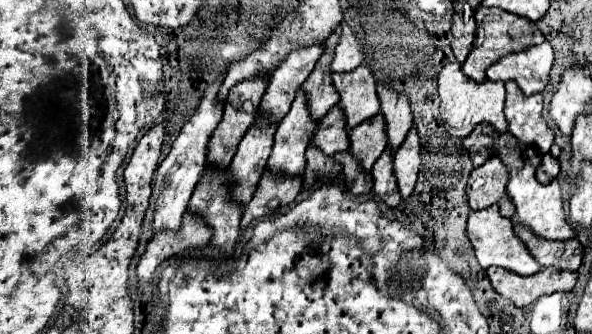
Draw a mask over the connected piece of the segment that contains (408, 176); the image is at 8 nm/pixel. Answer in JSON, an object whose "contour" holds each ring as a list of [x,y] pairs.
{"contour":[[[411,129],[393,159],[393,173],[395,173],[397,187],[399,187],[399,193],[403,199],[407,199],[413,193],[419,165],[421,165],[419,135],[415,129]]]}

